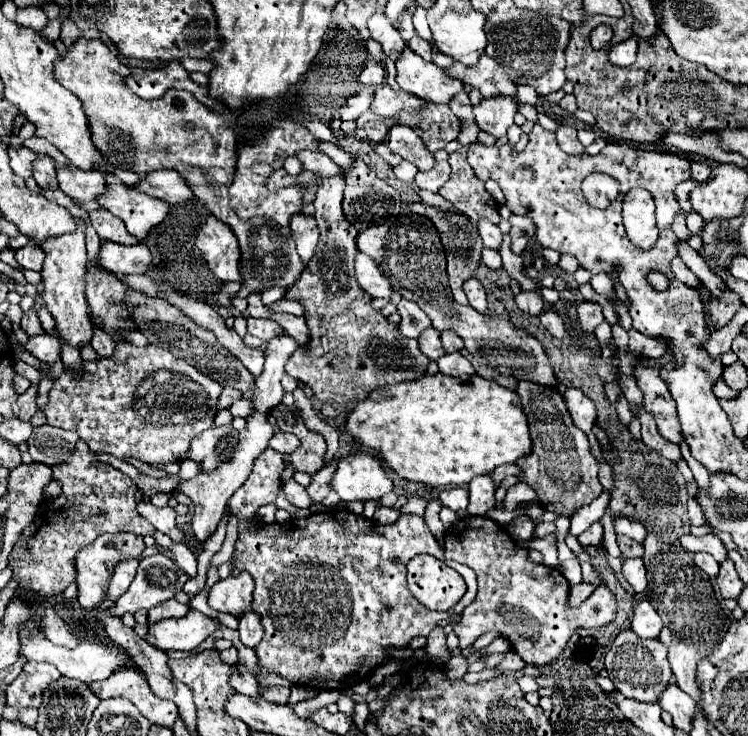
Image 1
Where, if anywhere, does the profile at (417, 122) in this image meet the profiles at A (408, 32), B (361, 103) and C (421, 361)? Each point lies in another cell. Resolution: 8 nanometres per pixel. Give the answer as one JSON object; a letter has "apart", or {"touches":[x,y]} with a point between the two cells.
{"A":"apart","B":"apart","C":"apart"}

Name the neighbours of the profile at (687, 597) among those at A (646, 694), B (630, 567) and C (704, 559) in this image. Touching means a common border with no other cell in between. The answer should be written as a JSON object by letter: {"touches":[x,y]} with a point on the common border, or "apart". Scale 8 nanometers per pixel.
{"A":{"touches":[667,655]},"B":{"touches":[645,576]},"C":{"touches":[700,568]}}

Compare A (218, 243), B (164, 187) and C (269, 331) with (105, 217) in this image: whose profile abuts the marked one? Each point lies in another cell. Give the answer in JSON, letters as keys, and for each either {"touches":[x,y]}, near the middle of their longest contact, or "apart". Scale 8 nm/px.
{"A":"apart","B":"apart","C":"apart"}

